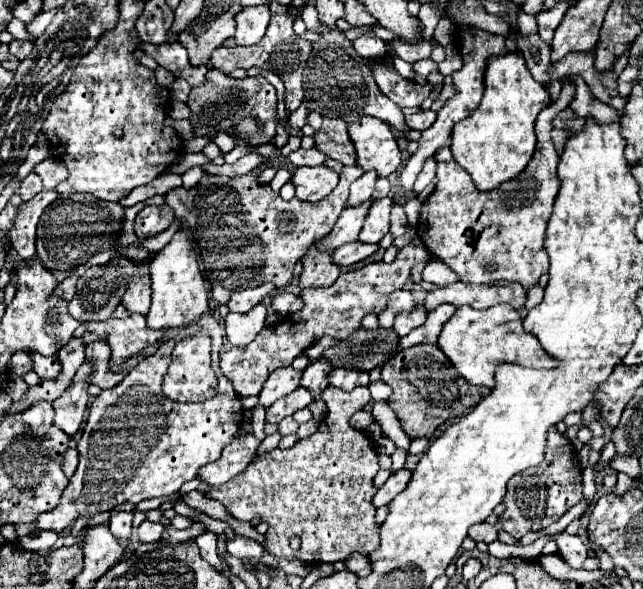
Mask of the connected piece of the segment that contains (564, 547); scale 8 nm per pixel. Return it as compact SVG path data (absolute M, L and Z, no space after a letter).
M568 533L554 535L554 541L558 545L558 555L562 555L570 567L580 569L588 557L588 547L584 545L584 541L578 535Z

